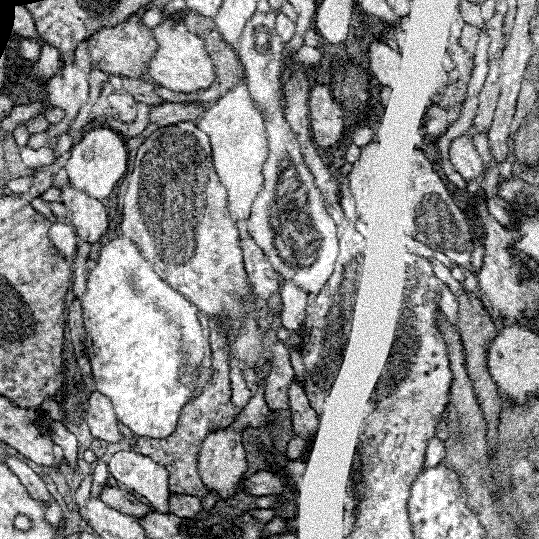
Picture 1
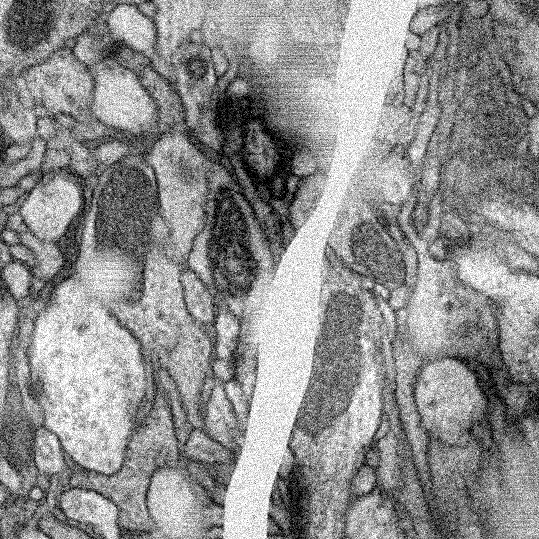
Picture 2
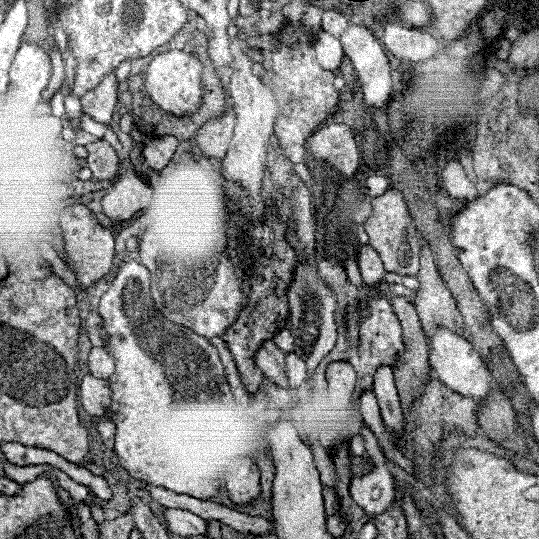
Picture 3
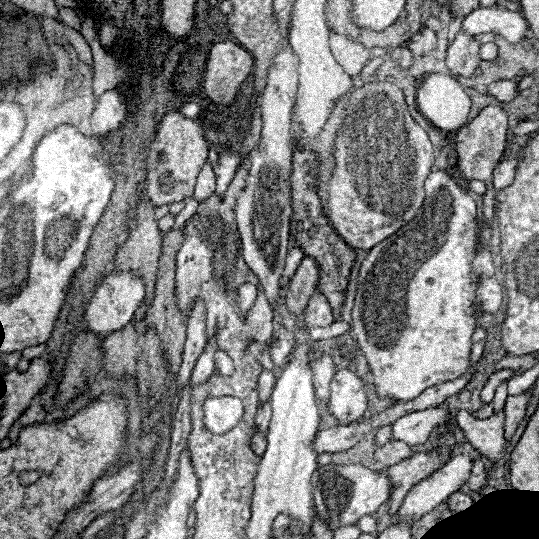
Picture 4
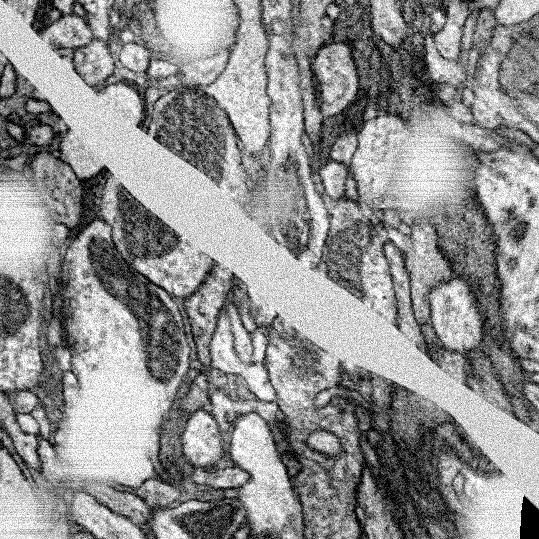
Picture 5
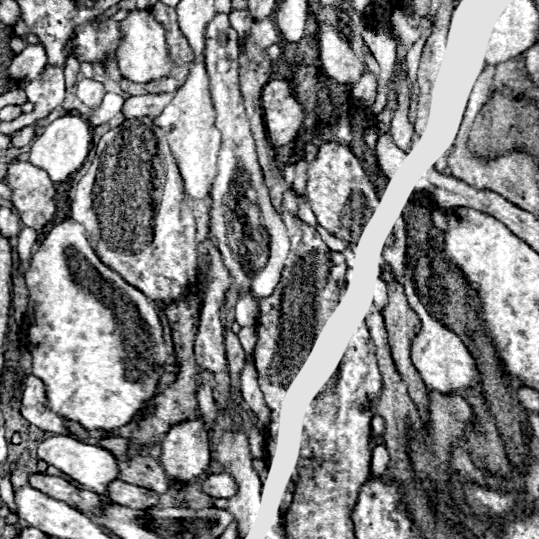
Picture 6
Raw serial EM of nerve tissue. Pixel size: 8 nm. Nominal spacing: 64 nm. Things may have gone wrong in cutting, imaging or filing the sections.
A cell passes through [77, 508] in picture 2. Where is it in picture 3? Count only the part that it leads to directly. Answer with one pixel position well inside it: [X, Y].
[182, 522]

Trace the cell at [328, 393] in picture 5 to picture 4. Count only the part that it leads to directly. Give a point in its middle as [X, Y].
[225, 365]

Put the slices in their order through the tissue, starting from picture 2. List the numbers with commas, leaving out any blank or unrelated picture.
2, 1, 6, 5, 4, 3

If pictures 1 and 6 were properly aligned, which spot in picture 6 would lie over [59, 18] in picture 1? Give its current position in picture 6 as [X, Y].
[45, 11]

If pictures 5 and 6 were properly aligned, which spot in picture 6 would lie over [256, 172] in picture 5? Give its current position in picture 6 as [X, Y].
[201, 203]

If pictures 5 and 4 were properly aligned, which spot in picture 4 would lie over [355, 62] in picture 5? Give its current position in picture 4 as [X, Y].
[208, 60]

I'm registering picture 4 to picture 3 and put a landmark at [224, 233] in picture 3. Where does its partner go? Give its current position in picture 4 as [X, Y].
[345, 144]

